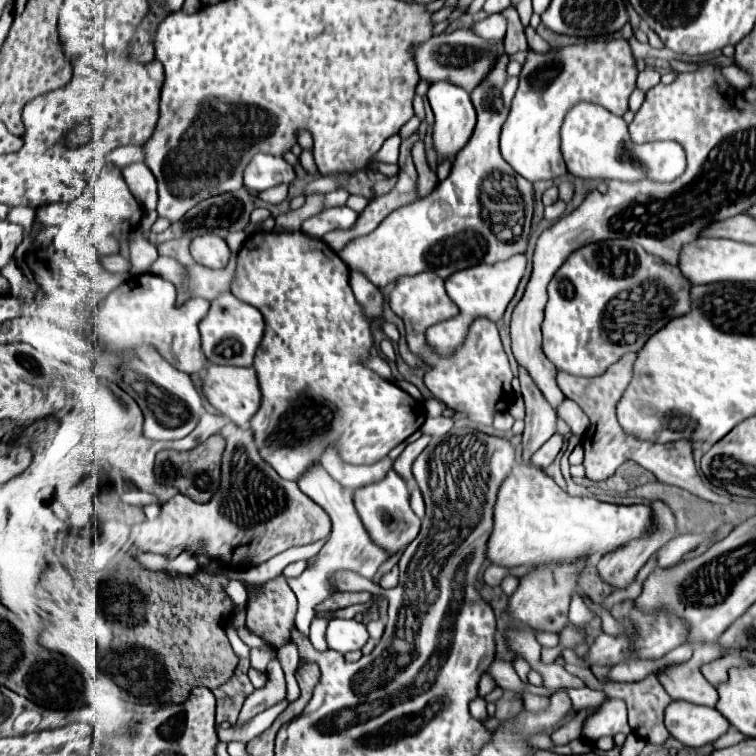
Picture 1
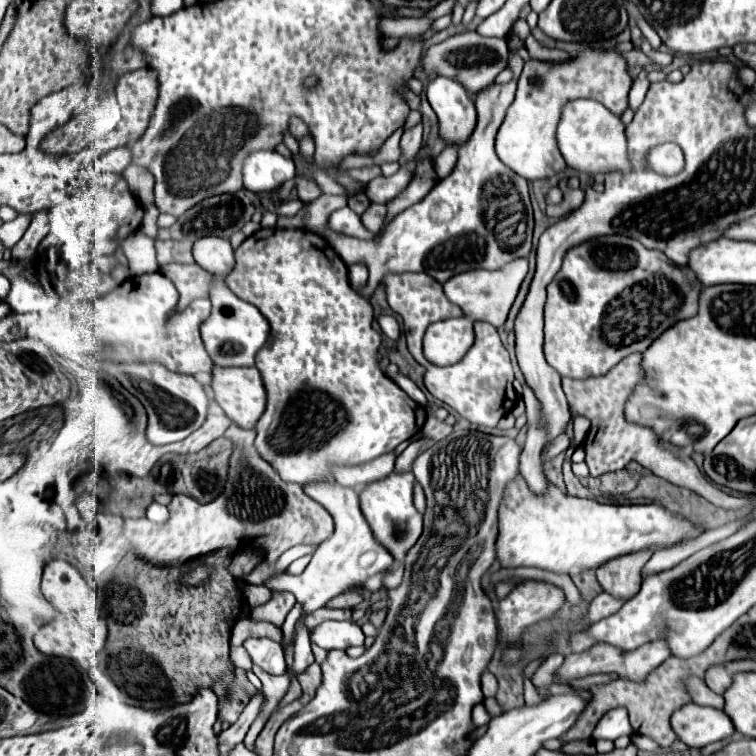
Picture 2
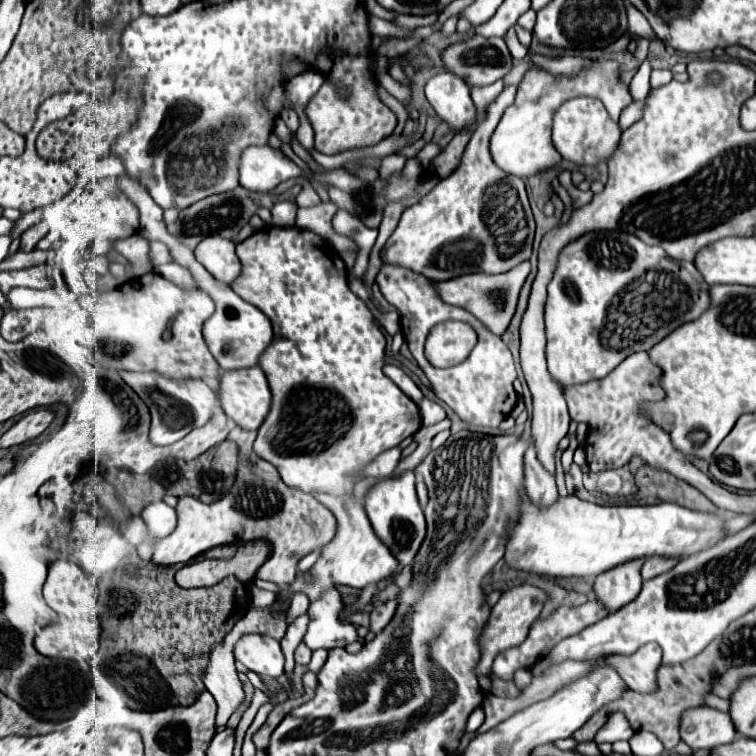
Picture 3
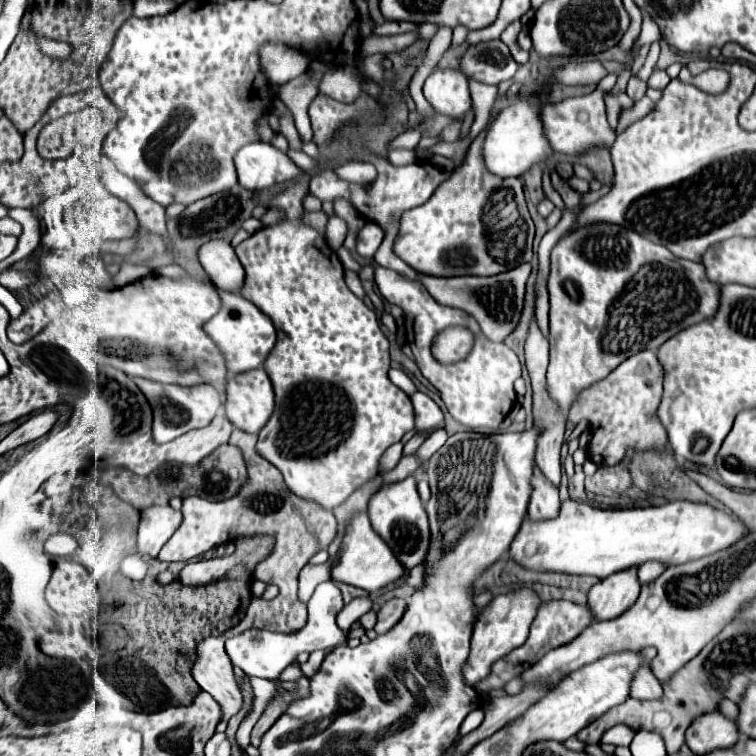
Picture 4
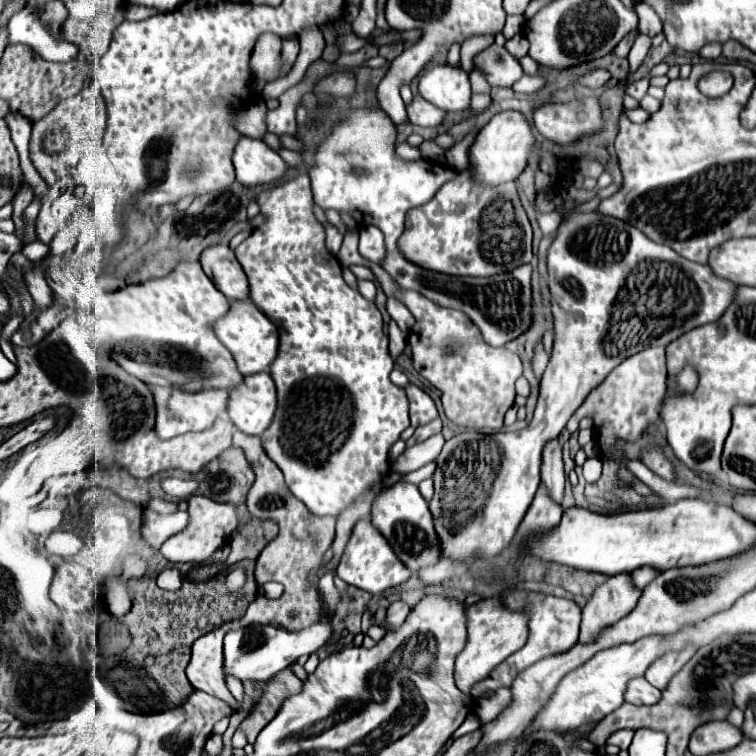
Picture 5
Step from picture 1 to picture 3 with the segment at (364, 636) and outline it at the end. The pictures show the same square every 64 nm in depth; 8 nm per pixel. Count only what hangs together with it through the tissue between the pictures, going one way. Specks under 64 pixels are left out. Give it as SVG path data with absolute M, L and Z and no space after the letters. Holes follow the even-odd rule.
M337 589L325 592L319 600L314 600L310 604L308 608L310 622L302 638L302 642L310 650L344 648L346 644L360 640L352 624L342 624L338 620L338 612L342 607L342 596Z

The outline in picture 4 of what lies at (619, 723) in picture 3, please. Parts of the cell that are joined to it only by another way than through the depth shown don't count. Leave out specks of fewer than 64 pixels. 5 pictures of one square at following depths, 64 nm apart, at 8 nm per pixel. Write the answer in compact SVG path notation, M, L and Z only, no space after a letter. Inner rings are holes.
M616 726L616 728L610 728L610 730L604 734L602 744L630 746L632 738L634 738L634 730L632 730L632 728L628 728L628 726Z

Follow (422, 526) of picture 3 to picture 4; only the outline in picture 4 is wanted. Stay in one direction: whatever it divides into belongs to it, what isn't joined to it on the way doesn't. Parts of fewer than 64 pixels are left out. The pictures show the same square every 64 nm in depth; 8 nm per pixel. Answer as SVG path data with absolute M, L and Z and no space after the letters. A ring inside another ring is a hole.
M408 476L402 482L382 486L370 498L368 516L372 518L372 528L386 540L386 544L392 548L396 558L408 570L426 562L428 548L430 548L430 526L428 526L428 514L416 490L416 480L412 476Z

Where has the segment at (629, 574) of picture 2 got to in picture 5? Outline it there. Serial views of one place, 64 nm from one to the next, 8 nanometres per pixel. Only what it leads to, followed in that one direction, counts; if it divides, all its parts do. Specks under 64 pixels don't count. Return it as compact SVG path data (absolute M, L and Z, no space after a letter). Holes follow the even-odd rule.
M628 574L612 576L600 588L596 588L594 596L582 610L580 644L592 644L604 628L610 628L628 616L638 604L640 594L642 592L632 586Z

